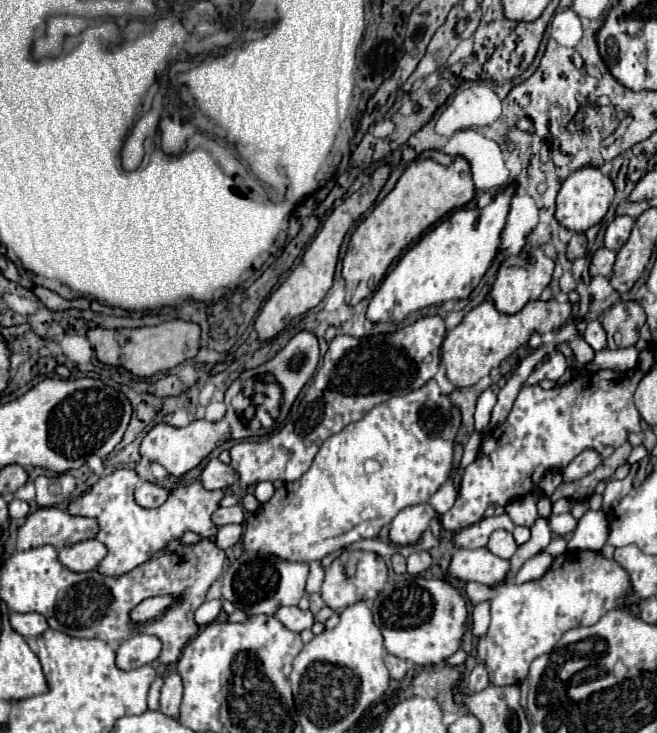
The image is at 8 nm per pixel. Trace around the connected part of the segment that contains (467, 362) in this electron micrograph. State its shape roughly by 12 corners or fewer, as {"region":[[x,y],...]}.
{"region":[[490,300],[444,338],[448,380],[474,386],[534,332],[558,330],[570,302]]}

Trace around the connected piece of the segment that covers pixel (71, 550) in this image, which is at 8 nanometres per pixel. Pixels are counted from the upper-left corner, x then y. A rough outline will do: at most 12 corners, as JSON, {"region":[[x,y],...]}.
{"region":[[84,540],[58,552],[72,572],[90,572],[108,554],[98,540]]}

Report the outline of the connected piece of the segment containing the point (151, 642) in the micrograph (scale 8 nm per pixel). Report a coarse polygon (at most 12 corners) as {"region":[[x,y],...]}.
{"region":[[134,634],[118,646],[120,670],[150,664],[160,654],[160,640]]}

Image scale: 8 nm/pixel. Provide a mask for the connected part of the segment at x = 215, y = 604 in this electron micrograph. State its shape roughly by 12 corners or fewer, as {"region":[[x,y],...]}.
{"region":[[208,600],[196,610],[196,622],[208,626],[218,618],[222,600]]}

